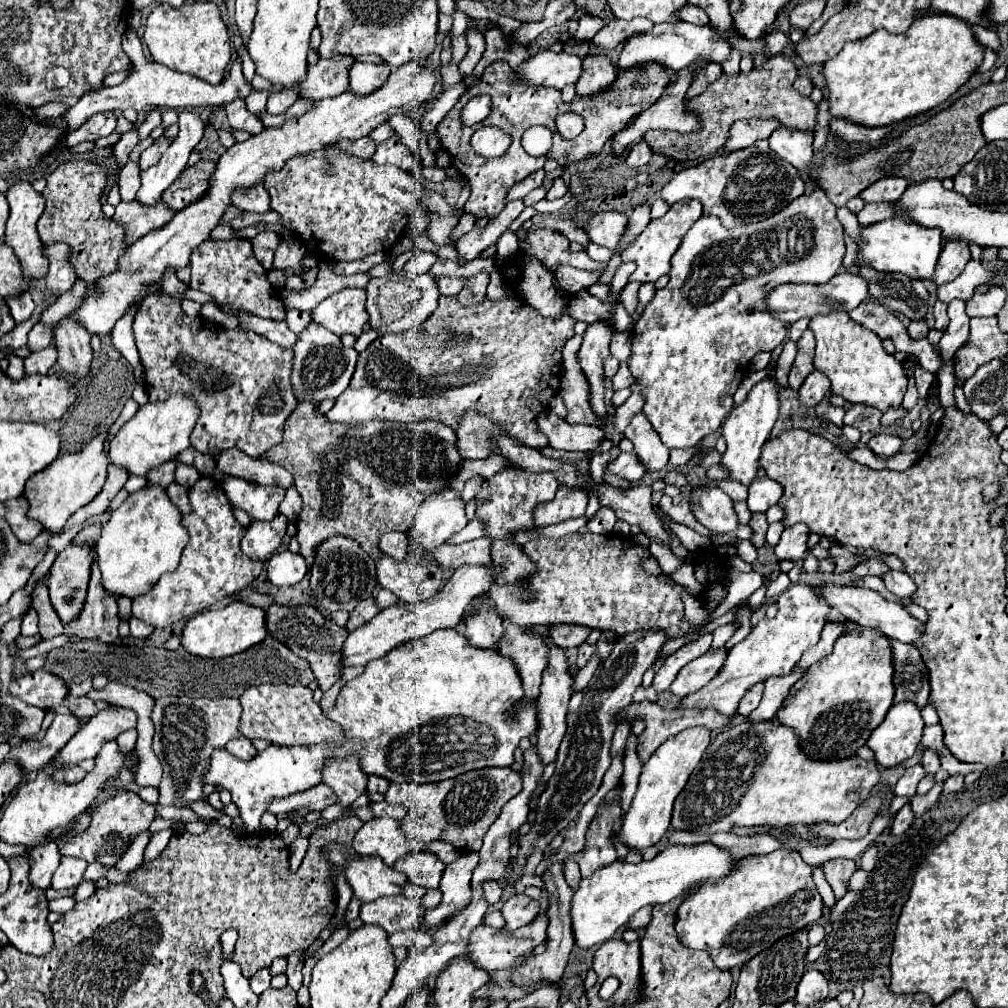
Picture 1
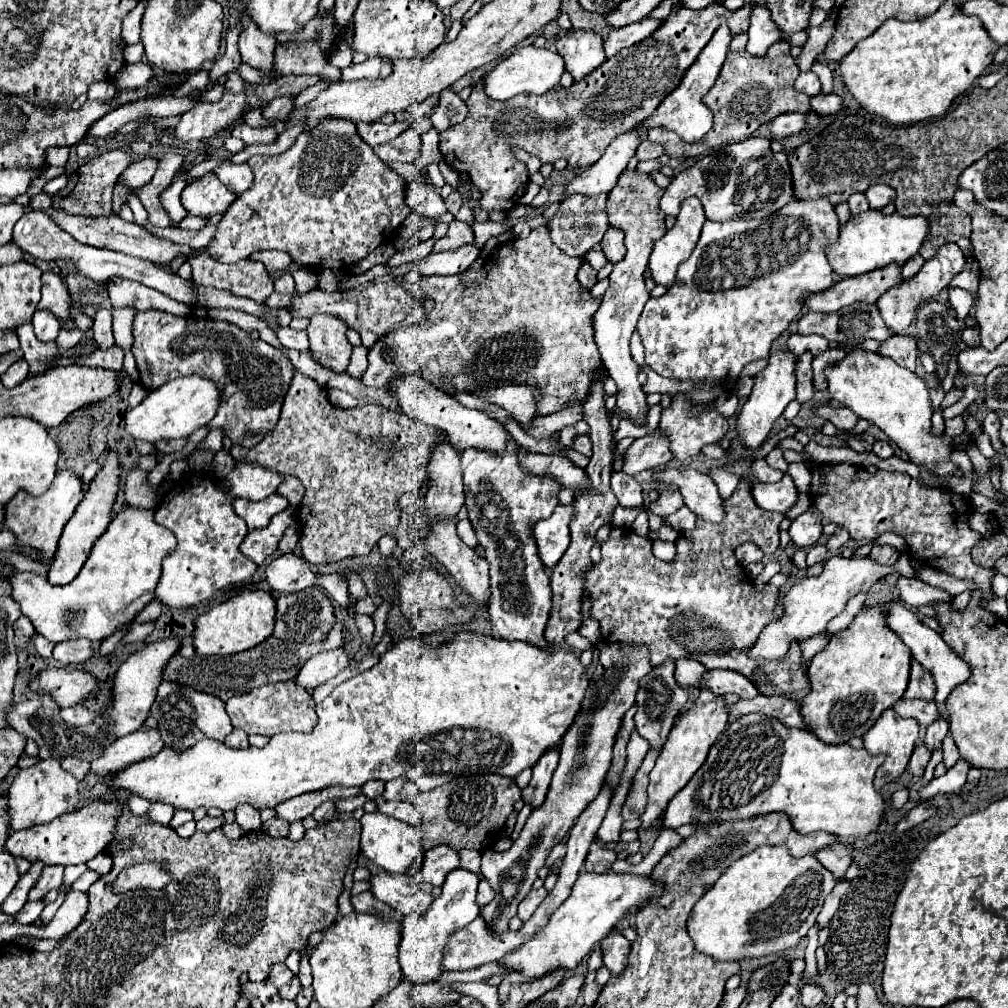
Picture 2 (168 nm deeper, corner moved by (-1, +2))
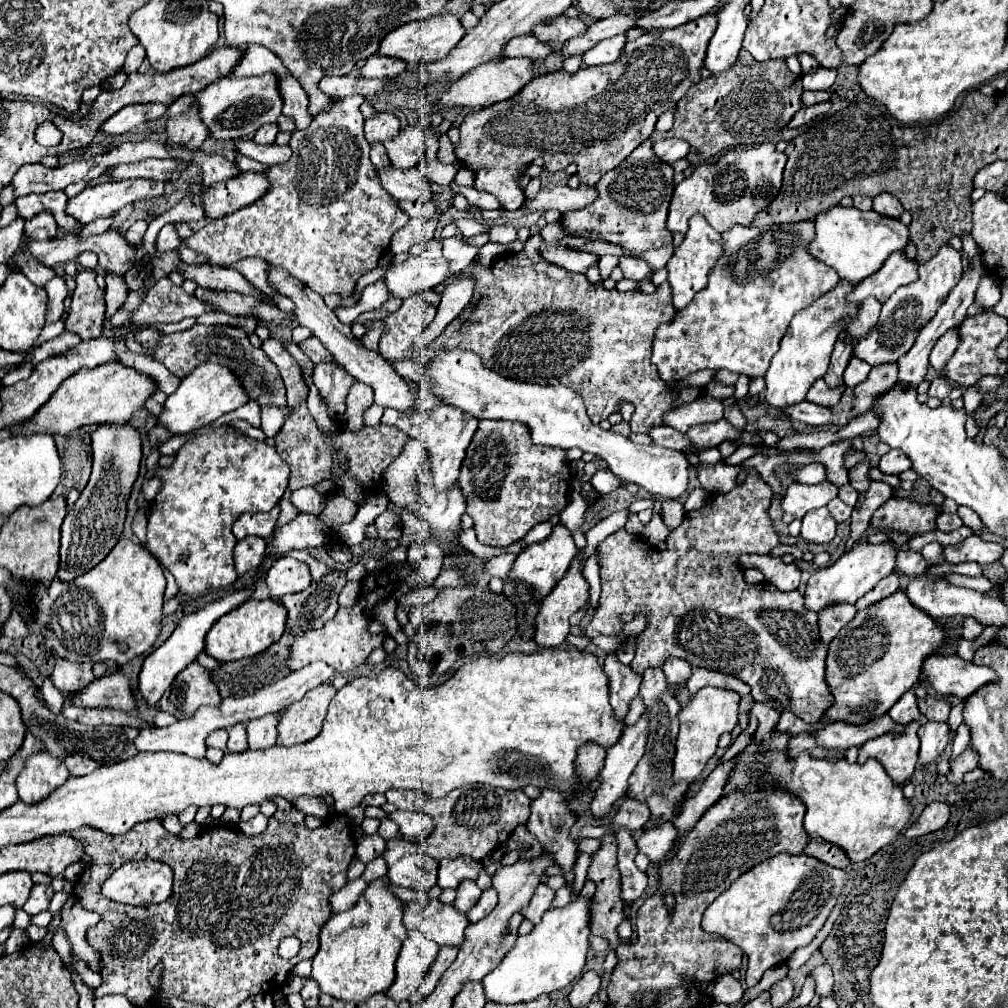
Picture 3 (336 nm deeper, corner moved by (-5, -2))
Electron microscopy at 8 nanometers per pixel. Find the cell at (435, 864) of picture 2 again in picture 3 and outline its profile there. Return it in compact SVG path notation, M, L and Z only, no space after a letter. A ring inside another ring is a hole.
M459 856L459 858L445 858L439 862L439 878L437 878L437 886L439 888L455 888L461 880L477 878L481 864L471 860L469 856Z

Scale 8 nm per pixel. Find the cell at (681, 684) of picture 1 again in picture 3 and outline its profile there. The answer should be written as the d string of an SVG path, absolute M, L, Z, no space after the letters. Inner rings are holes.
M667 660L663 666L663 672L669 680L669 684L685 684L691 676L691 664L687 660Z

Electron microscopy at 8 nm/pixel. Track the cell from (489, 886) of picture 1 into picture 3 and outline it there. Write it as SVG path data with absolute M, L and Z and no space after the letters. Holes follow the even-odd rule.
M493 888L483 890L483 896L475 904L475 908L471 908L469 912L469 922L479 922L481 918L485 918L495 908L495 904L497 904L497 892Z

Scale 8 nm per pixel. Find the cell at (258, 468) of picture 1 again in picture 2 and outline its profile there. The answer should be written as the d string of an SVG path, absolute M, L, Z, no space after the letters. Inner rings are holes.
M285 476L285 480L279 486L277 494L281 494L283 498L287 498L289 504L293 508L297 508L301 504L301 500L303 500L303 484L295 476Z

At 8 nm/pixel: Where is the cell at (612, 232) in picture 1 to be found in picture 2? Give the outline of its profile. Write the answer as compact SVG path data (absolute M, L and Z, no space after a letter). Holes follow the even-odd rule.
M609 228L601 240L601 246L603 246L603 252L607 256L607 260L611 264L617 264L619 260L623 260L625 256L625 242L623 242L623 232L615 230L615 228Z

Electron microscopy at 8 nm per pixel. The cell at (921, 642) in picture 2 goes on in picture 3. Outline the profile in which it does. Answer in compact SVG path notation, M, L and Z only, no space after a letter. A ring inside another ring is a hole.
M933 652L923 660L925 680L941 696L957 696L965 700L983 684L995 680L995 672L987 666L977 666L957 654Z

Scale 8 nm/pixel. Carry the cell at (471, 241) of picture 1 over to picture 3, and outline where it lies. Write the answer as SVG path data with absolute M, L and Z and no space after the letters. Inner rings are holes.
M411 256L409 260L391 266L385 274L385 282L389 294L407 298L411 294L431 290L435 284L441 284L447 278L447 270L449 270L447 258L427 260L421 256Z

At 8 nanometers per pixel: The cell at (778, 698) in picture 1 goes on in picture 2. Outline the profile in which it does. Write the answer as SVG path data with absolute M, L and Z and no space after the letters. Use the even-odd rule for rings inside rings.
M821 632L821 636L811 636L811 638L803 640L803 644L801 644L803 658L811 660L811 658L813 658L817 652L821 652L821 650L827 646L827 642L829 642L829 636L827 636L827 632Z

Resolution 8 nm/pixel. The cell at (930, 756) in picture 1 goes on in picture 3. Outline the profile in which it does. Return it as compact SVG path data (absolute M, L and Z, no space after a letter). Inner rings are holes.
M927 696L923 700L919 700L919 708L923 712L923 716L929 722L947 722L951 704L945 698L935 698L935 696Z

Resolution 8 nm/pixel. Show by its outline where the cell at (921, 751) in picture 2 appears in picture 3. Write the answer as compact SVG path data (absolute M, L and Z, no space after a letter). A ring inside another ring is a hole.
M925 722L919 728L919 738L921 738L921 750L919 750L919 766L929 766L941 756L943 748L947 746L947 734L949 734L949 724L931 724Z

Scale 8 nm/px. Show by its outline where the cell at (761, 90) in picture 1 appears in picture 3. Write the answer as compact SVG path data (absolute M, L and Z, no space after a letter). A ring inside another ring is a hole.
M741 50L737 62L723 74L711 76L695 84L675 108L675 124L667 132L655 130L651 140L663 138L683 138L689 142L691 150L687 160L691 164L701 164L711 156L739 144L763 144L769 142L799 108L803 108L799 84L801 76L793 74L785 58L775 58L767 62L757 62L747 50Z

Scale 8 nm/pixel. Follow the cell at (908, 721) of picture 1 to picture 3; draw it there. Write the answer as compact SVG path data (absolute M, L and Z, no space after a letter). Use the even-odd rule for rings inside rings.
M909 722L903 732L887 732L873 740L867 740L859 750L857 762L875 758L883 764L883 768L897 786L905 784L917 766L919 754L917 728L920 727L919 722Z

